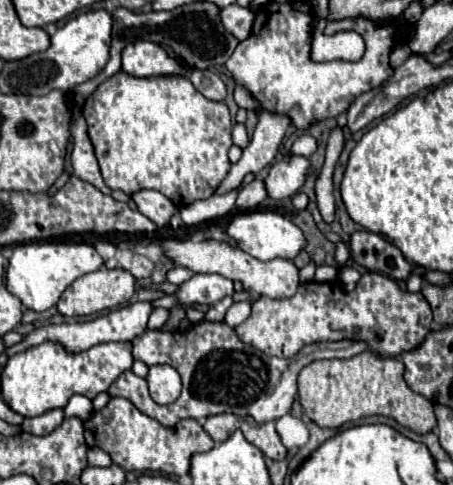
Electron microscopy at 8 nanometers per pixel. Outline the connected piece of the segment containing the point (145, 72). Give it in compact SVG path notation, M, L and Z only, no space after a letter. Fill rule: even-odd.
M150 41L128 43L128 47L122 51L122 69L134 77L182 73L182 65Z

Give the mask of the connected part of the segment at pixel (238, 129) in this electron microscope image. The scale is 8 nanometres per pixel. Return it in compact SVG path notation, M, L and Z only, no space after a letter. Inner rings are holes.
M234 125L234 129L232 129L232 141L234 141L234 145L238 145L240 149L246 149L246 145L248 145L248 135L246 135L246 127L244 125Z

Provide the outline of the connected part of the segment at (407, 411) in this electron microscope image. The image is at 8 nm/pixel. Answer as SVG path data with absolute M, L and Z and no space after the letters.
M362 351L350 359L312 361L298 375L298 401L318 427L340 427L368 415L396 419L414 433L430 433L436 427L434 407L424 395L414 393L404 381L404 365L396 357L380 357L374 351Z

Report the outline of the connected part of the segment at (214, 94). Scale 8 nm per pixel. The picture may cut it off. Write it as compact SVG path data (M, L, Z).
M194 69L190 73L190 81L204 97L208 97L212 101L222 101L226 97L226 87L224 87L222 79L218 75L214 75L212 71Z

